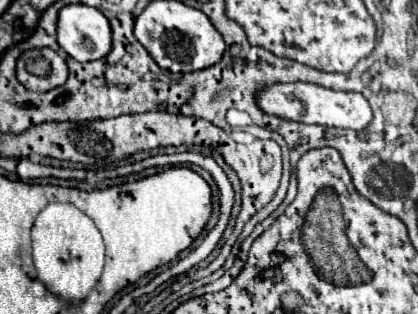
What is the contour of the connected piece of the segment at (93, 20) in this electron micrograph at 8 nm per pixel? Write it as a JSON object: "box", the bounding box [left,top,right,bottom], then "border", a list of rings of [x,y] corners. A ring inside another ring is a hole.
{"box":[57,5,111,61],"border":[[[65,5],[57,17],[57,43],[75,61],[101,59],[111,51],[107,17],[89,5]]]}

